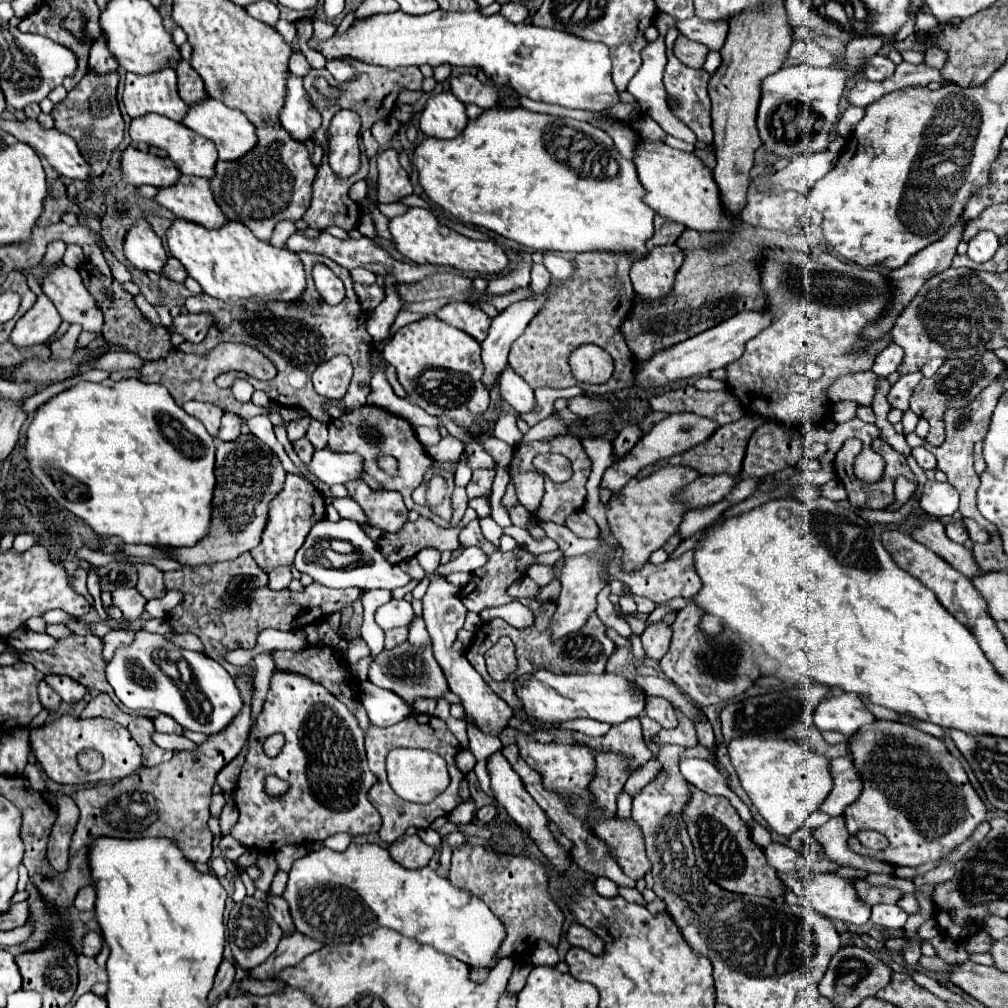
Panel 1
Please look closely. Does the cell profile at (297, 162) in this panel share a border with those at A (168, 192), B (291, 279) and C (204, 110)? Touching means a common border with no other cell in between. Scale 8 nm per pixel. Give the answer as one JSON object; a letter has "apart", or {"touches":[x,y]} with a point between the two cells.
{"A":{"touches":[215,201]},"B":{"touches":[249,229]},"C":{"touches":[245,151]}}

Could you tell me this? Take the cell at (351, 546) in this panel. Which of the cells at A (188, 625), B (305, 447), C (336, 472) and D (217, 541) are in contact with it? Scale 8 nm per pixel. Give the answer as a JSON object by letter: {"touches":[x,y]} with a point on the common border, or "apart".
{"A":{"touches":[337,588]},"B":"apart","C":"apart","D":"apart"}

